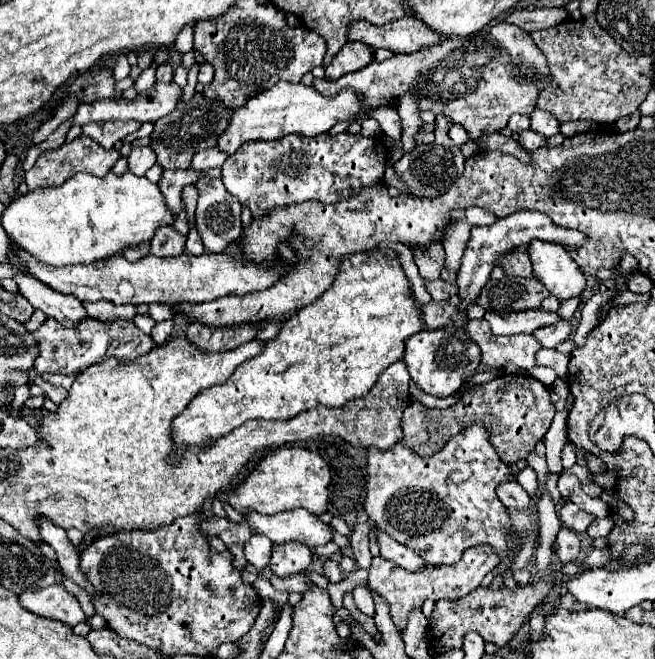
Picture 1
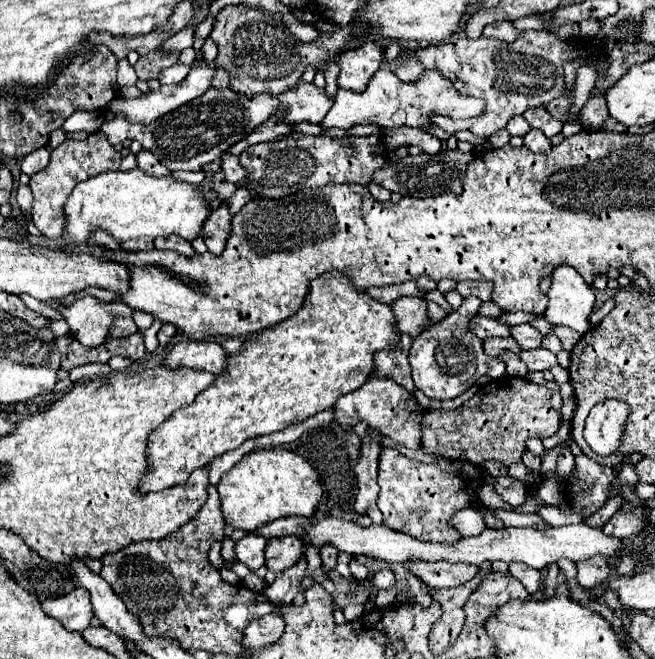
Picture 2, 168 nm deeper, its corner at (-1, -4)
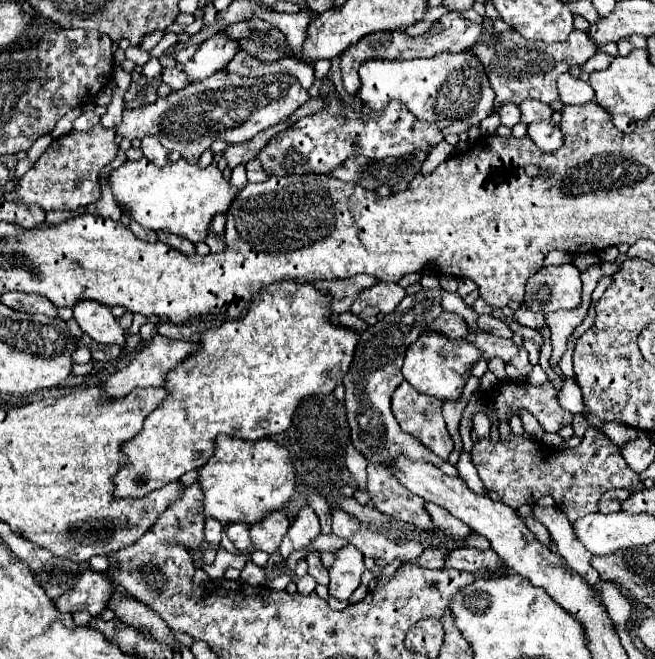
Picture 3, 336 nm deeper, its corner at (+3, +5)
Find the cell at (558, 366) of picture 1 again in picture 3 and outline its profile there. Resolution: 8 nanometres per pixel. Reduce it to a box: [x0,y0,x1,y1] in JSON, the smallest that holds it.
[463,333,519,363]

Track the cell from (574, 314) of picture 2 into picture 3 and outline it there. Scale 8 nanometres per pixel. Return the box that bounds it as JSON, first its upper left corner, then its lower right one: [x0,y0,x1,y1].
[523,265,581,313]

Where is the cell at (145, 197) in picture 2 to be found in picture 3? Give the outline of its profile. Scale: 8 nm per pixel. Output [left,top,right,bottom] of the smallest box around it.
[109,157,239,243]

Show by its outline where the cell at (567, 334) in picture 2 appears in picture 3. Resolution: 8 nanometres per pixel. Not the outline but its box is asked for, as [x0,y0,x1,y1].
[513,307,545,329]

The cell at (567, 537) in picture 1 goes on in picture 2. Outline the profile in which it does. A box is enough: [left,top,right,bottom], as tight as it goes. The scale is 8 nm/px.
[575,556,611,588]

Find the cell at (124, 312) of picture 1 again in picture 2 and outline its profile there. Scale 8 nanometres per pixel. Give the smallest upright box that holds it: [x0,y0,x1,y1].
[111,316,137,338]

